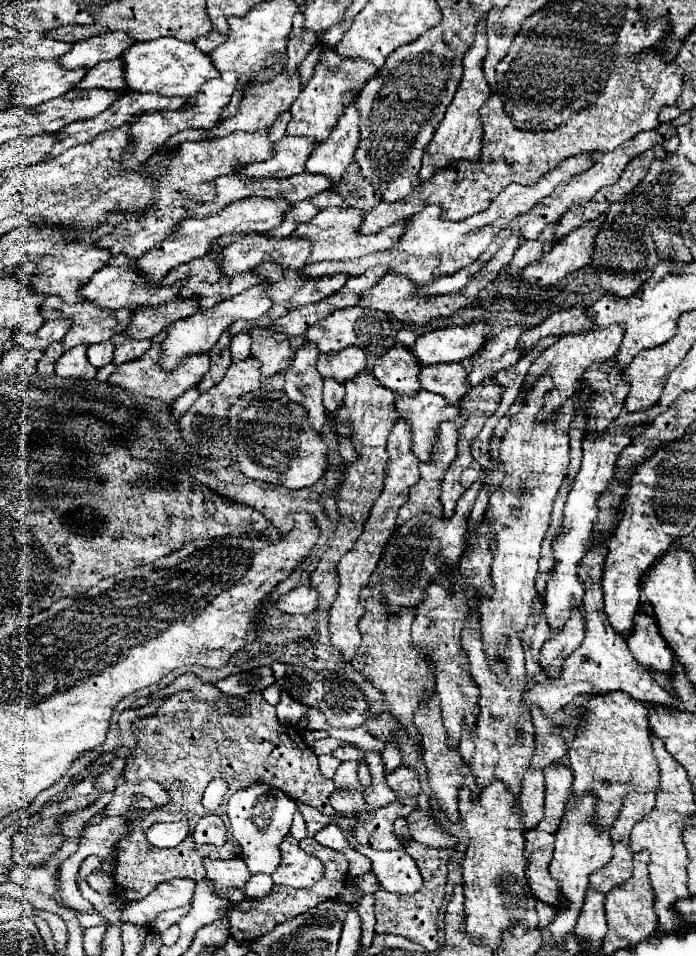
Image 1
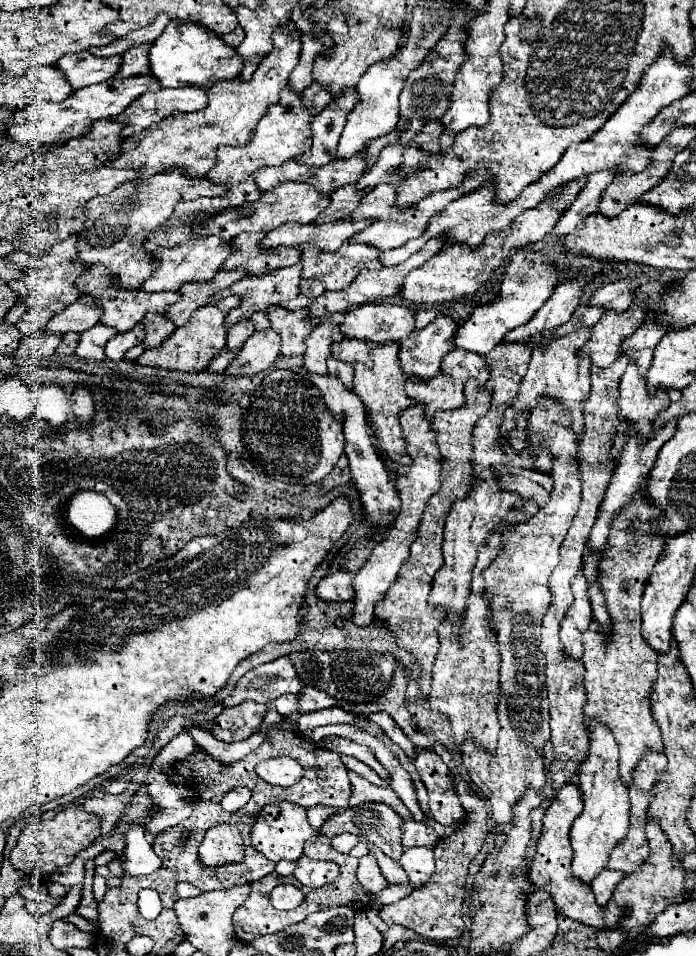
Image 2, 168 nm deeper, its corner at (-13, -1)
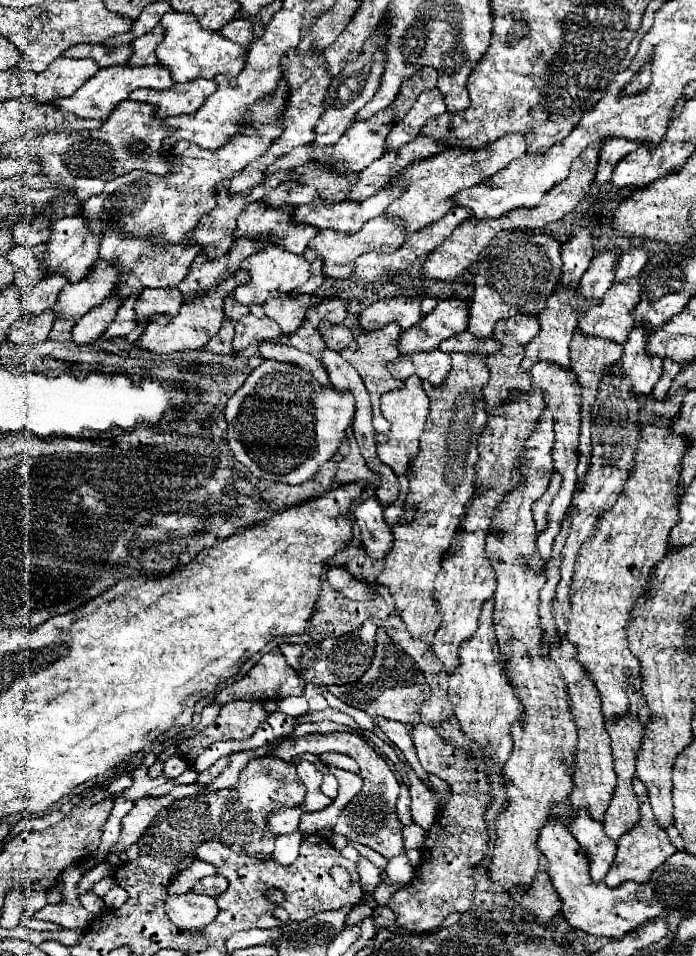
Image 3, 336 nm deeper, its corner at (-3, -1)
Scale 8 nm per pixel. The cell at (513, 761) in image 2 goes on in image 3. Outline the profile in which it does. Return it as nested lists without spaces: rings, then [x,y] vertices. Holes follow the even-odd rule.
[[[488,598],[482,606],[480,626],[460,648],[460,664],[456,666],[454,674],[450,674],[450,700],[454,704],[454,714],[460,720],[464,734],[476,740],[486,754],[498,762],[500,766],[508,760],[514,740],[510,726],[522,714],[522,704],[516,696],[516,688],[504,674],[500,660],[494,654],[494,628],[492,628],[492,612],[494,612],[494,598]]]

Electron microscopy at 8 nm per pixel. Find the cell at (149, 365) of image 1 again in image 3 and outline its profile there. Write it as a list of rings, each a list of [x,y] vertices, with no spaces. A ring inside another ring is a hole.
[[[238,270],[230,278],[226,278],[226,282],[222,282],[222,286],[218,286],[218,290],[210,290],[210,294],[202,294],[202,298],[194,298],[194,302],[184,302],[180,312],[174,318],[166,318],[166,314],[160,314],[158,318],[150,318],[150,322],[146,324],[142,336],[136,344],[150,352],[156,352],[156,354],[206,346],[206,342],[220,330],[220,324],[224,318],[224,314],[222,314],[224,298],[228,296],[230,290],[234,290],[238,284],[244,284],[246,280],[248,280],[246,270]]]

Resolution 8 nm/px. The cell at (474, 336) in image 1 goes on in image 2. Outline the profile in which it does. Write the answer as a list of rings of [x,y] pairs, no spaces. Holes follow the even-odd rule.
[[[522,248],[508,258],[508,266],[502,276],[502,288],[494,302],[478,306],[472,316],[456,330],[454,348],[462,348],[468,352],[476,352],[486,356],[496,344],[504,338],[508,330],[518,328],[528,322],[532,314],[548,300],[556,286],[556,268],[548,256],[534,252],[532,248]]]

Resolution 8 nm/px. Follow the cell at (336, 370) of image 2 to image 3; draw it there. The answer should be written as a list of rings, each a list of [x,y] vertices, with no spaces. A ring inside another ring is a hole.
[[[304,318],[304,320],[302,320],[300,330],[296,330],[288,340],[290,340],[290,344],[292,344],[294,348],[306,350],[306,352],[308,352],[308,354],[312,354],[314,358],[320,358],[318,354],[326,348],[324,340],[320,338],[320,332],[318,332],[310,322],[308,322],[308,318]]]

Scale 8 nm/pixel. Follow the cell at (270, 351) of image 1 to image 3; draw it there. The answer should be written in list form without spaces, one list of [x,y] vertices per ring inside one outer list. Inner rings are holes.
[[[286,294],[286,298],[270,298],[270,302],[264,302],[264,312],[268,318],[278,322],[282,334],[290,336],[292,332],[298,330],[310,306],[312,306],[312,294],[300,294],[300,296]]]

